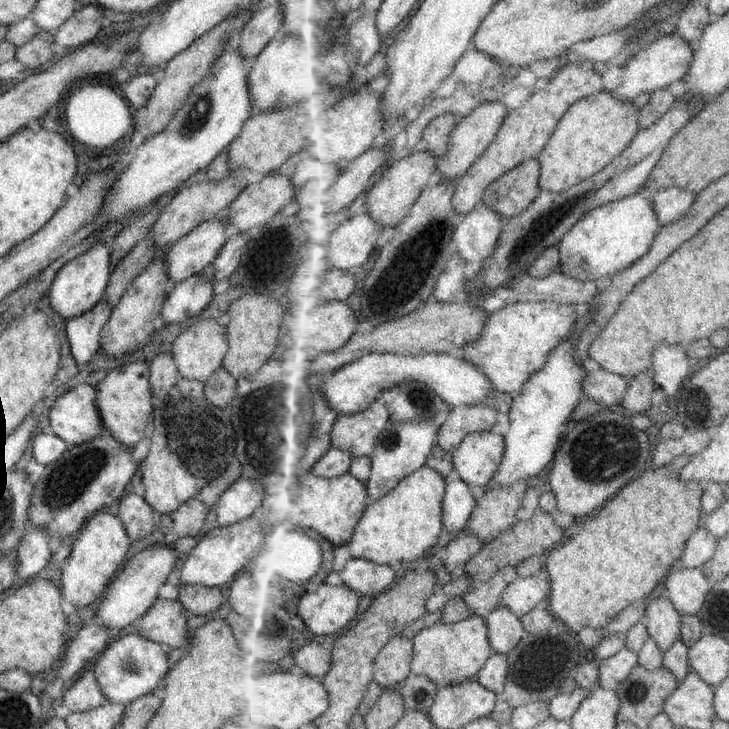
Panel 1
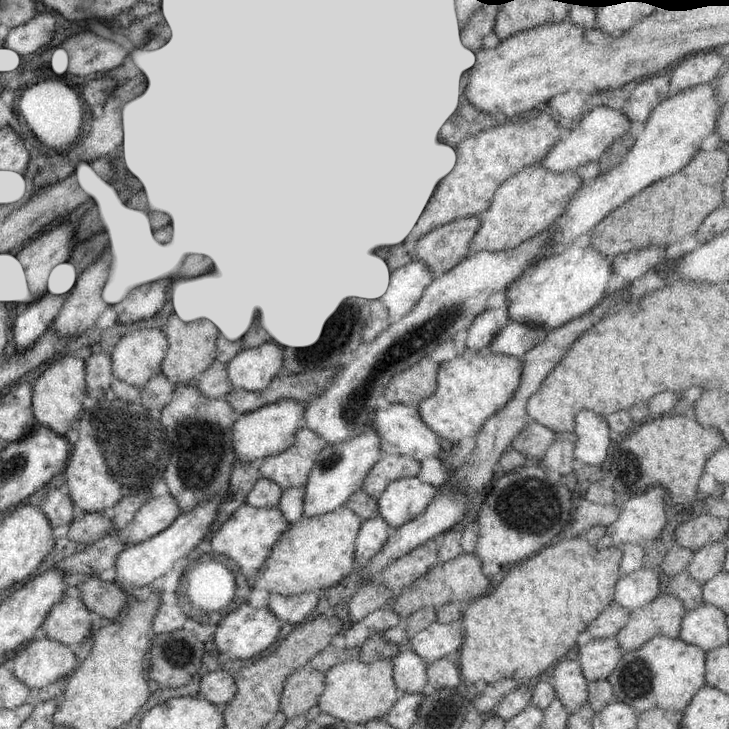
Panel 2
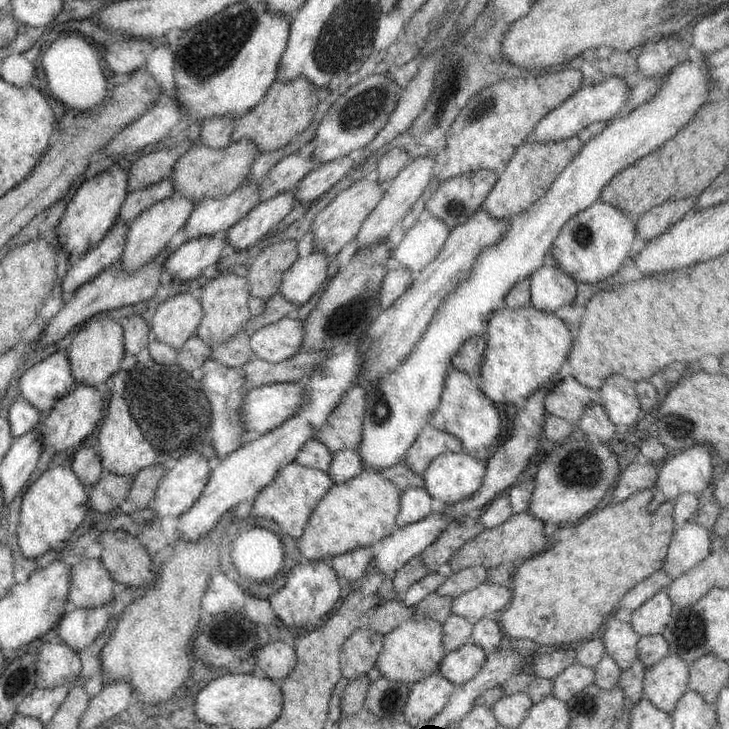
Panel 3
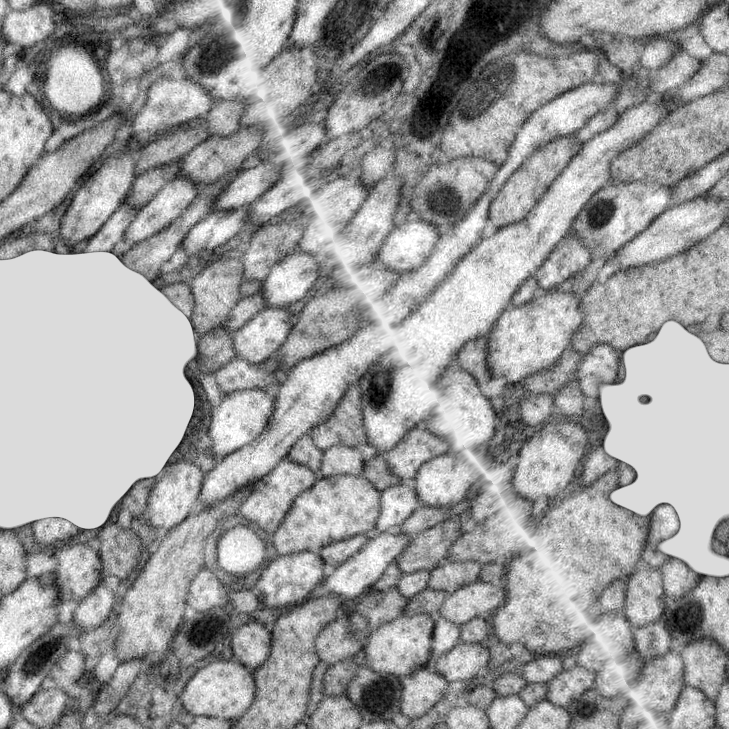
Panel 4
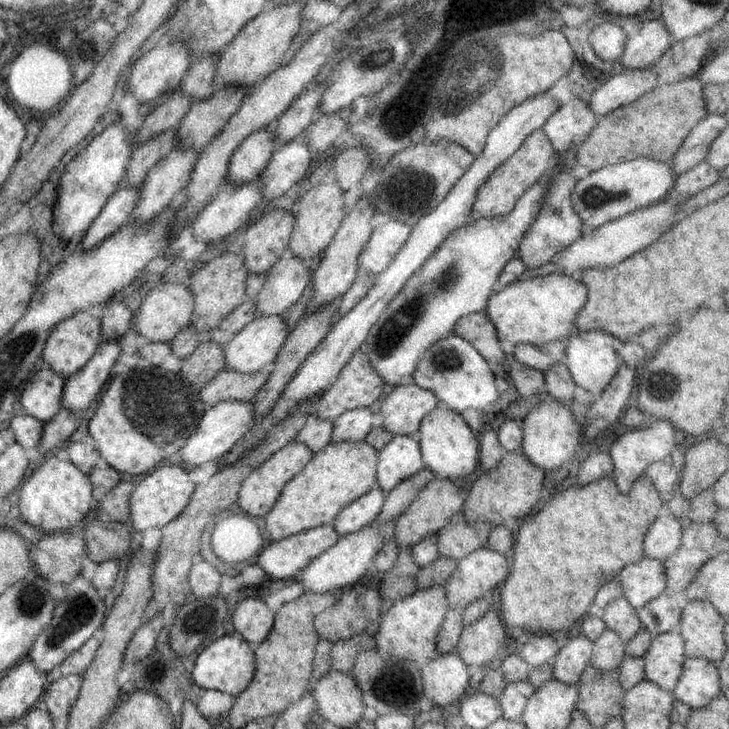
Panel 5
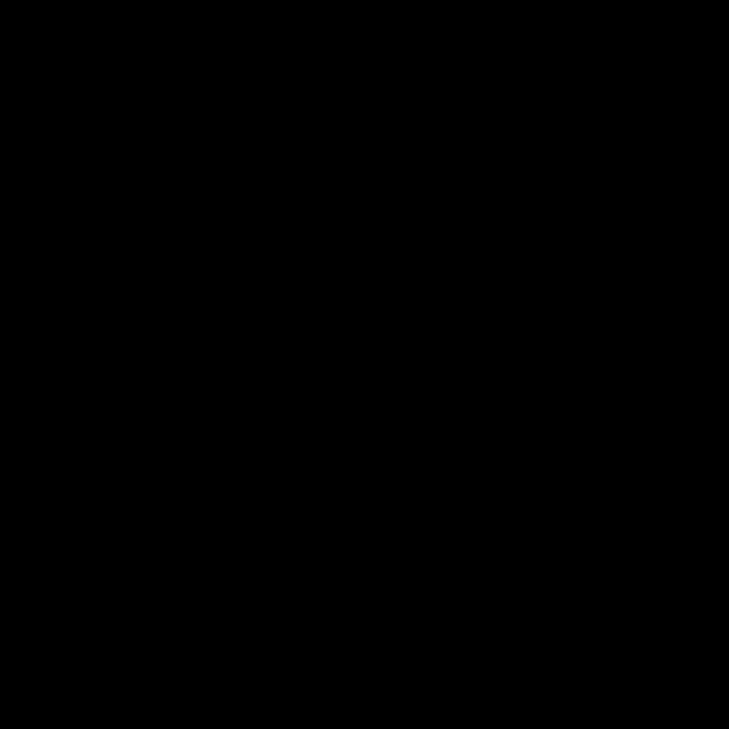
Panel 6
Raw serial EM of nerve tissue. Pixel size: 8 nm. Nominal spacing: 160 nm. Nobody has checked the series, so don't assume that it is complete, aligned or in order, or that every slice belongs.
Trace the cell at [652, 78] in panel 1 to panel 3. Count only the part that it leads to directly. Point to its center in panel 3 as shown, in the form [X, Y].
[590, 104]

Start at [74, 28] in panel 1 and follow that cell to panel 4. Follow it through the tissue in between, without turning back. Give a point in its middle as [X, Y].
[26, 28]

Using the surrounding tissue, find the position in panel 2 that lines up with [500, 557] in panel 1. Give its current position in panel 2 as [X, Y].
[416, 606]

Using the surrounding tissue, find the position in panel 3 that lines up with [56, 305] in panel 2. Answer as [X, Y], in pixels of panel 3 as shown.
[97, 274]

